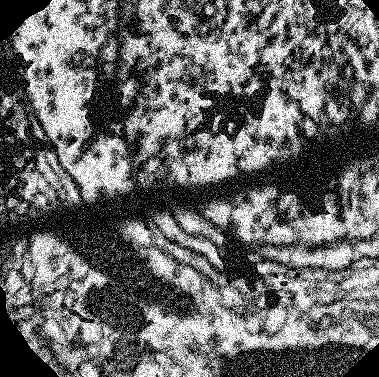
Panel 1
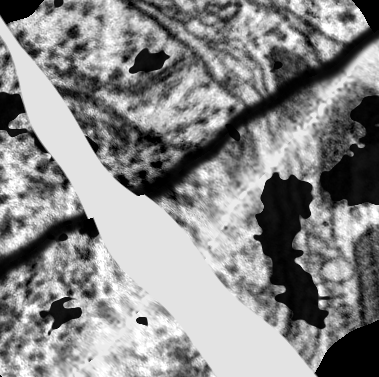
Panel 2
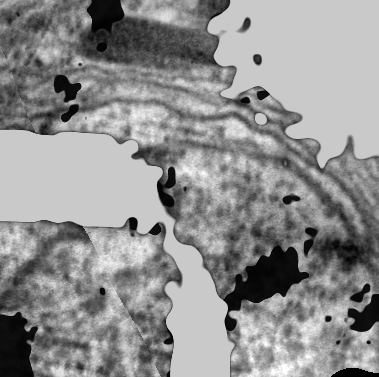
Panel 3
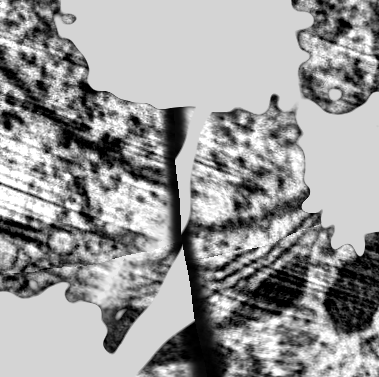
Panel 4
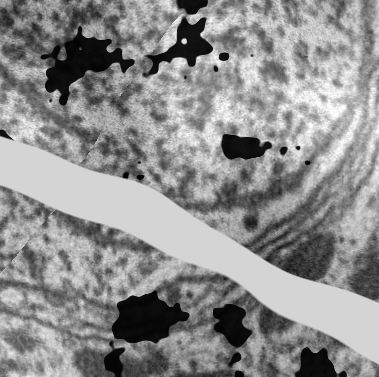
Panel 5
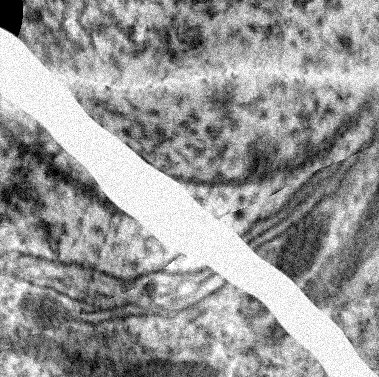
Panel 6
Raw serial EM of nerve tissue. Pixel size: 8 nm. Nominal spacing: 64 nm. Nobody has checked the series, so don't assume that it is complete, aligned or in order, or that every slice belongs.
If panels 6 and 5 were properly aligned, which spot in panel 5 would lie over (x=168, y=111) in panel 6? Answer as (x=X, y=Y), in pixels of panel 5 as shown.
(x=144, y=129)

